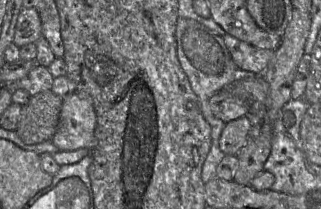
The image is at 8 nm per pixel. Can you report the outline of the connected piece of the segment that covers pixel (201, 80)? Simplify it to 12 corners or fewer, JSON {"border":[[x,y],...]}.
{"border":[[179,17],[175,38],[181,68],[211,127],[211,148],[201,175],[217,177],[225,156],[225,123],[209,99],[242,72],[223,38]]}

